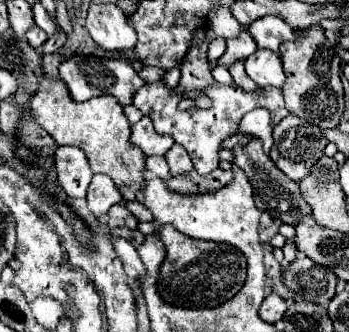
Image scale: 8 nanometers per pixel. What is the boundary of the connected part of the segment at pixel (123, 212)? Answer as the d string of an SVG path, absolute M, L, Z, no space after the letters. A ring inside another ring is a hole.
M114 205L108 211L108 225L110 225L110 229L114 229L114 227L136 229L138 227L138 219L124 205Z

